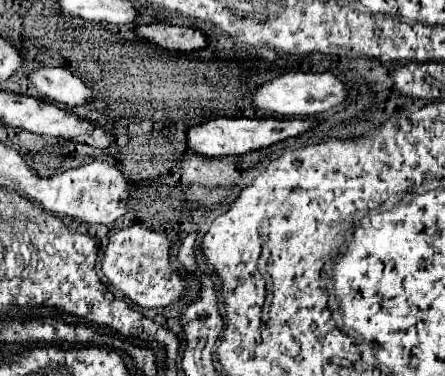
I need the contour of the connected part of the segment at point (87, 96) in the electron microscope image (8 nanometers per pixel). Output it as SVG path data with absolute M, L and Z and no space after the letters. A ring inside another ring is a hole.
M41 68L29 74L31 84L49 100L73 106L83 106L95 100L93 90L65 68Z

